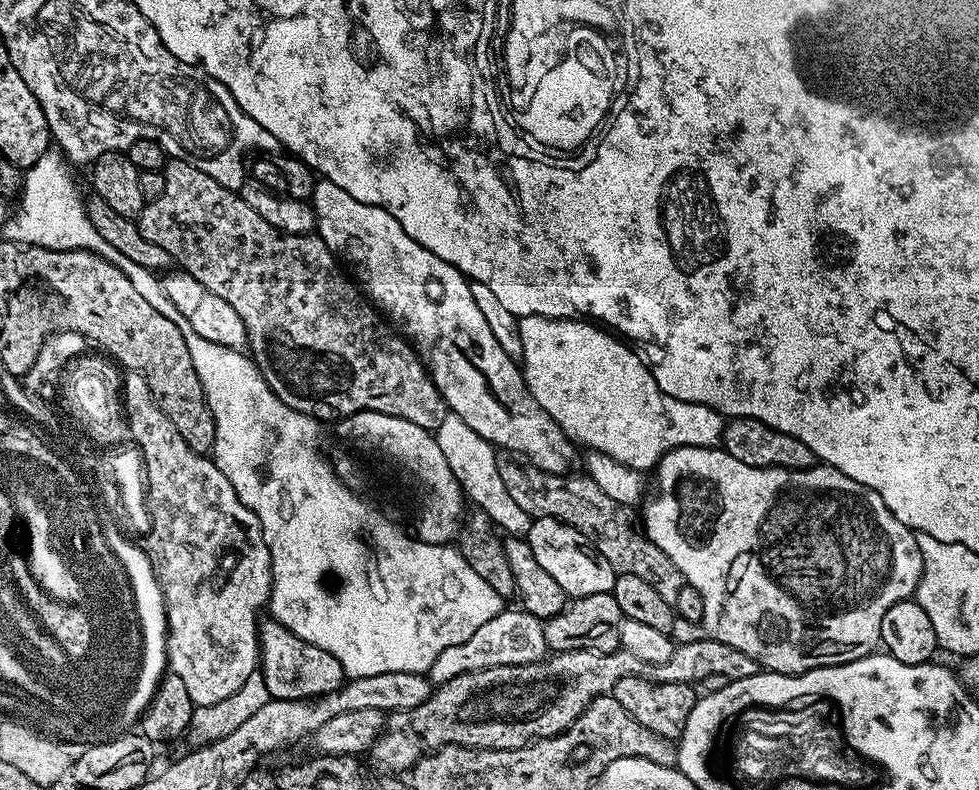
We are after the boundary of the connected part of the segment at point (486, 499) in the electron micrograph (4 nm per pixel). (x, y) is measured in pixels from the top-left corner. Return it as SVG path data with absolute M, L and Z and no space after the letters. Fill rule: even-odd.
M454 424L454 434L444 434L442 454L446 454L450 470L458 474L458 482L464 489L465 497L471 503L473 500L475 507L487 514L497 529L503 530L508 536L523 537L530 530L533 517L525 514L522 506L518 506L518 502L510 498L506 485L502 482L502 474L498 474L497 449L490 446L486 438L476 440L476 434L470 434L468 438L464 434L466 432L460 432L460 424Z

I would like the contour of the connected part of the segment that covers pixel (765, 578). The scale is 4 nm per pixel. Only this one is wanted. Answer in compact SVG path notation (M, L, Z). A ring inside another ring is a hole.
M682 446L667 452L654 469L656 475L656 493L643 501L642 527L648 540L678 566L684 575L684 583L694 586L702 598L704 618L703 635L710 640L726 642L726 646L734 646L734 650L742 650L742 654L750 654L761 669L770 672L781 672L787 676L801 676L815 668L829 668L835 664L854 662L863 656L871 656L880 644L880 627L882 618L894 602L911 600L915 597L916 586L924 568L922 556L916 541L917 533L907 528L894 514L890 514L890 506L870 490L870 486L862 486L862 482L854 482L854 478L846 478L842 470L831 468L829 464L819 462L810 468L759 468L746 466L746 462L738 462L738 458L730 458L723 447L703 448L702 446Z

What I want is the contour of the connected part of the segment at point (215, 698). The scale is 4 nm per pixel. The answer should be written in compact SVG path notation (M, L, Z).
M128 372L122 381L126 383L129 390L132 428L136 436L139 437L140 443L143 444L148 458L147 464L144 465L147 477L146 503L147 515L150 517L150 523L152 522L152 529L149 530L148 541L142 544L142 548L143 551L144 548L148 551L145 552L147 559L158 578L160 589L164 595L164 605L168 615L168 668L174 674L178 674L178 678L182 678L182 683L186 686L186 694L190 694L195 707L209 708L226 698L230 698L230 694L234 694L244 684L249 683L257 671L260 659L260 621L262 619L260 611L263 608L265 611L272 594L272 559L268 553L268 544L264 540L264 531L258 518L240 501L238 494L234 494L234 486L230 486L230 478L226 478L226 474L222 474L222 470L218 470L216 461L207 455L190 450L190 446L186 446L186 438L182 438L182 434L178 434L178 430L174 430L174 422L170 422L170 418L166 418L166 414L162 414L162 410L152 396L150 386L146 386L146 382L139 374Z

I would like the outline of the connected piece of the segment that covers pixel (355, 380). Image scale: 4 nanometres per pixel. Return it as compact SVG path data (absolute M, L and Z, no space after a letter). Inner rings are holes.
M169 159L165 163L162 179L164 179L164 189L153 200L151 197L145 203L143 210L140 211L138 223L142 230L142 238L146 238L146 242L154 242L154 246L162 246L162 250L166 250L166 254L170 254L173 261L183 271L198 278L198 282L202 282L202 286L206 286L206 290L210 290L210 294L218 294L218 298L224 299L236 311L238 318L242 318L242 326L246 326L246 334L248 335L247 351L256 364L256 368L264 375L266 382L274 390L274 394L278 394L278 398L282 398L282 402L286 402L286 406L304 412L307 416L316 416L318 410L312 405L312 400L317 400L318 403L325 404L326 407L340 412L341 417L352 416L355 412L381 412L398 418L406 418L410 422L414 422L414 426L422 426L429 430L442 426L442 418L446 418L450 413L442 394L436 389L429 369L425 368L424 361L417 356L416 349L365 299L361 289L353 283L349 273L342 267L336 253L328 249L326 242L319 234L306 236L290 234L270 226L270 222L266 222L266 218L262 218L262 214L256 213L251 206L246 206L246 202L240 197L239 192L232 192L226 186L214 182L214 178L210 178L210 174L202 174L202 170L198 170L198 166L190 166L190 162L185 160Z

